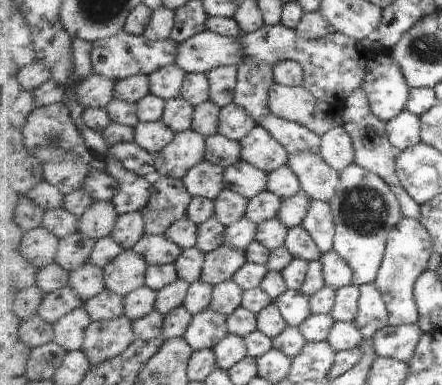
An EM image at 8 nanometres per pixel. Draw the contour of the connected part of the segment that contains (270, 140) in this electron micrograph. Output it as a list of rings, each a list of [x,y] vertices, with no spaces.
[[[258,125],[241,143],[241,160],[268,174],[290,163],[287,148],[263,125]]]

